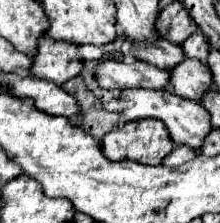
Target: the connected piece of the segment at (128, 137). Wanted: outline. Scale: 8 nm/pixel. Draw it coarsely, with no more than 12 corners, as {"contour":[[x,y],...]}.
{"contour":[[155,118],[113,128],[101,140],[109,160],[157,166],[173,140]]}

